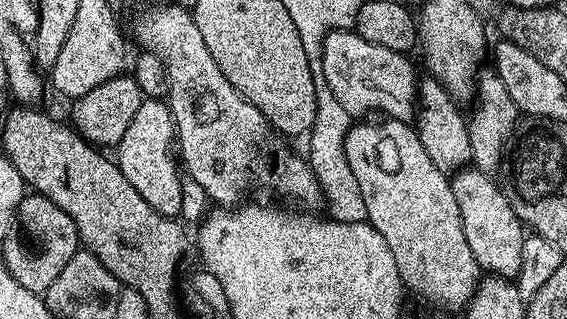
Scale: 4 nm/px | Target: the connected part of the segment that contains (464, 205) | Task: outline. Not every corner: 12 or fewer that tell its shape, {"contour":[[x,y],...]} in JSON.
{"contour":[[475,166],[451,177],[478,266],[519,276],[526,229]]}

